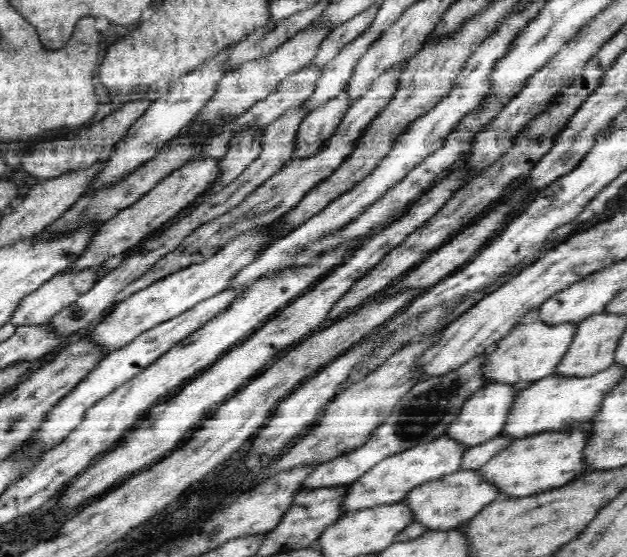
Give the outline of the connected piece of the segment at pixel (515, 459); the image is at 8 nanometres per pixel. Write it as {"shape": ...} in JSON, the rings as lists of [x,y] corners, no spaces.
{"shape":[[[582,428],[556,431],[550,433],[536,433],[512,441],[512,444],[496,456],[488,459],[477,470],[477,474],[485,481],[492,482],[500,490],[502,496],[528,496],[542,492],[546,488],[558,488],[574,480],[584,470],[580,462],[580,450],[584,450],[584,430]]]}

